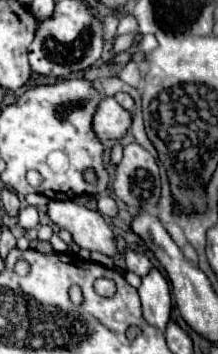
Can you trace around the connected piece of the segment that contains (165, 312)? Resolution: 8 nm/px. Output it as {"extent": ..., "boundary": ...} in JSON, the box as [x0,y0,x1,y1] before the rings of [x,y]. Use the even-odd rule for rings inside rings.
{"extent":[138,267,172,329],"boundary":[[[152,267],[146,277],[142,277],[142,283],[138,287],[142,311],[150,325],[156,325],[160,329],[166,327],[166,319],[170,319],[172,311],[172,297],[170,297],[170,285],[164,273],[158,267]]]}

